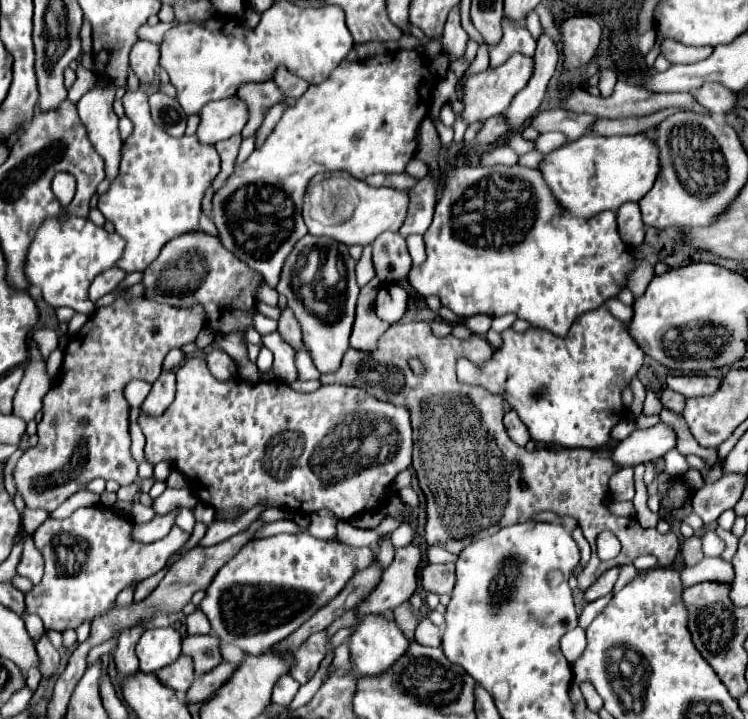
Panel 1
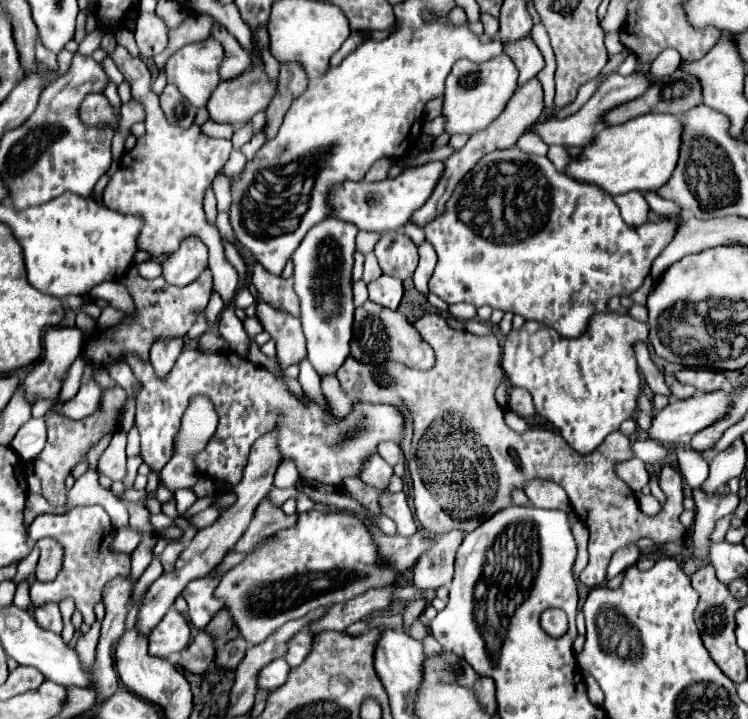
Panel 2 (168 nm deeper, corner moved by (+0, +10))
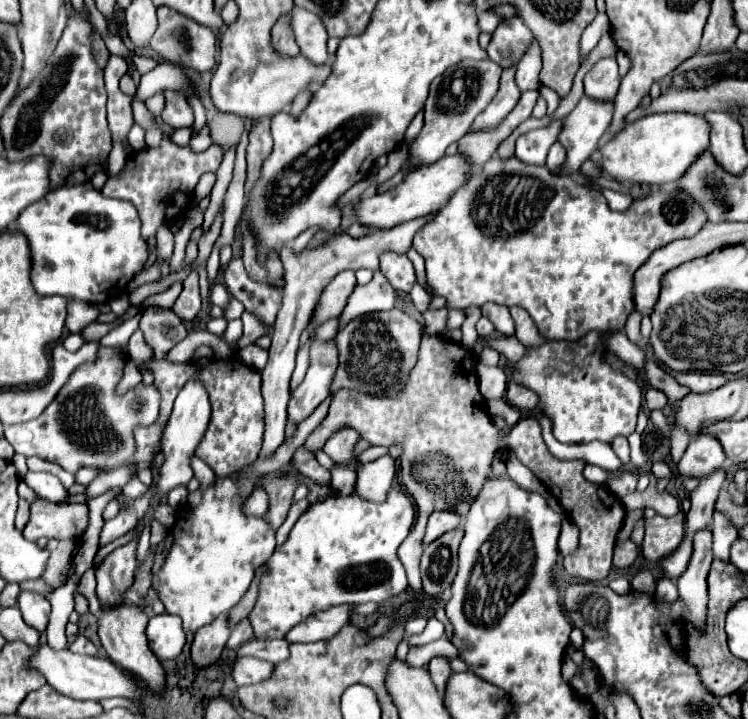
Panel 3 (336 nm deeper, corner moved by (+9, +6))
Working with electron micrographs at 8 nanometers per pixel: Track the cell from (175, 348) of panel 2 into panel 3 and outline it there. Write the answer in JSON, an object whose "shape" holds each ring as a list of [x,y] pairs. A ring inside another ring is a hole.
{"shape":[[[147,306],[141,314],[139,328],[155,350],[155,360],[165,358],[167,352],[189,334],[185,322],[173,310],[161,306]]]}

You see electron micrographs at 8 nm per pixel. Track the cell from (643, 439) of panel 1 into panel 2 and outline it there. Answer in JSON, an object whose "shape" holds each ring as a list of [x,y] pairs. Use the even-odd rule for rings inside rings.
{"shape":[[[718,390],[712,394],[696,392],[696,396],[692,396],[688,400],[672,400],[666,408],[662,408],[660,412],[656,412],[652,416],[652,424],[644,434],[650,440],[662,442],[662,444],[690,444],[690,438],[698,430],[706,428],[708,424],[714,424],[718,418],[722,418],[728,412],[730,400],[732,400],[730,392],[726,392],[726,390]]]}

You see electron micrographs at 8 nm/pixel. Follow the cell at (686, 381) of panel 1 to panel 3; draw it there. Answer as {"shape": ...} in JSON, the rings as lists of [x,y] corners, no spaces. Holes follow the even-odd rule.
{"shape":[[[685,372],[675,376],[679,384],[691,388],[691,392],[711,392],[727,382],[723,374],[699,374],[699,372]]]}

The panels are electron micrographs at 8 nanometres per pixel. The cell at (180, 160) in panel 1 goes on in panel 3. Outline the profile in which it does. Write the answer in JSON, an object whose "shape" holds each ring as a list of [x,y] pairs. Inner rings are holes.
{"shape":[[[165,138],[159,148],[145,148],[141,152],[133,152],[125,168],[117,176],[109,178],[101,192],[111,198],[133,202],[143,222],[141,234],[145,240],[151,240],[155,238],[155,232],[161,224],[171,224],[177,216],[185,212],[187,204],[193,198],[193,190],[199,176],[205,172],[215,172],[221,160],[223,160],[221,148],[211,146],[205,152],[195,154],[191,148],[181,148],[171,138]]]}

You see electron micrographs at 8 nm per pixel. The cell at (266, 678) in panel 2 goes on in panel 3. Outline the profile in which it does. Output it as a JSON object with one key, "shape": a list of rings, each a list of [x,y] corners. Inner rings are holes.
{"shape":[[[251,656],[235,658],[229,668],[231,668],[231,676],[237,686],[257,684],[259,680],[267,680],[267,676],[271,676],[271,672],[273,672],[271,662],[263,662],[259,658],[251,658]]]}

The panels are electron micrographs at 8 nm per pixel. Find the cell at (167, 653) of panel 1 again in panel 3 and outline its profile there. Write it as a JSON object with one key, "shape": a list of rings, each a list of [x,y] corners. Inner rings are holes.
{"shape":[[[167,612],[149,618],[147,638],[149,648],[159,660],[177,658],[185,646],[185,632],[181,628],[179,616],[171,616]]]}

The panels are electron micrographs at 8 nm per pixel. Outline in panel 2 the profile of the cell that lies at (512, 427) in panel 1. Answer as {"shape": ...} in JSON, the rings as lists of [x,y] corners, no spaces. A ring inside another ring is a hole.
{"shape":[[[512,388],[510,398],[508,398],[508,412],[514,412],[520,418],[532,418],[534,416],[534,404],[532,396],[524,392],[522,388]]]}

